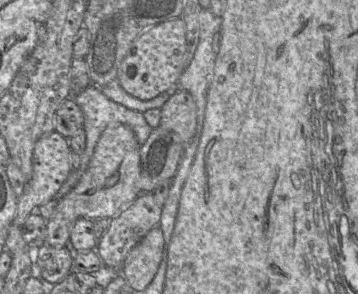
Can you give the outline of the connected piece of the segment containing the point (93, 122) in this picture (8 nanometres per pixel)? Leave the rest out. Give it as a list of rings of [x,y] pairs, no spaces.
[[[90,85],[79,93],[75,98],[75,102],[80,106],[84,114],[83,128],[86,133],[86,148],[81,156],[80,166],[78,169],[72,170],[67,180],[52,199],[60,201],[71,189],[77,184],[84,172],[87,170],[95,147],[103,131],[112,123],[119,123],[129,126],[135,134],[135,137],[140,145],[143,145],[149,138],[153,128],[146,122],[142,112],[129,109],[124,105],[106,97],[102,91],[95,85]]]

